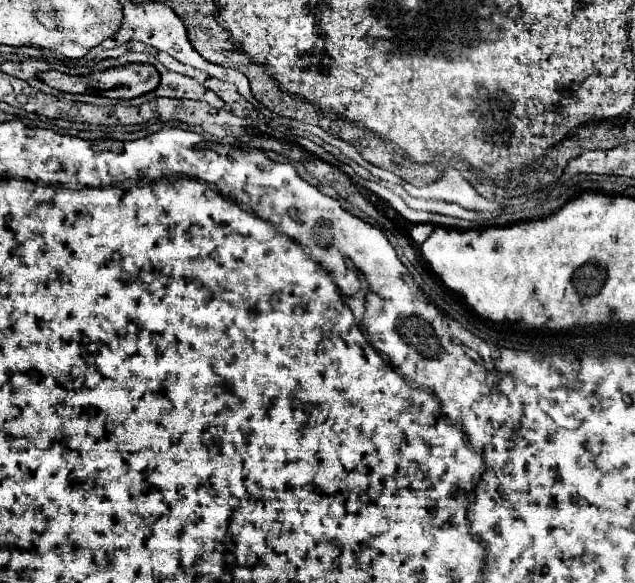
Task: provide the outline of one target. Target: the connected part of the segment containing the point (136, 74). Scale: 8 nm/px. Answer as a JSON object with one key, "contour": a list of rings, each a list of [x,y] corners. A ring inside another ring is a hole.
{"contour":[[[126,64],[102,72],[92,72],[88,76],[70,76],[62,72],[40,72],[38,78],[46,82],[50,88],[60,90],[60,92],[70,92],[70,94],[96,94],[96,96],[106,96],[106,98],[136,98],[146,92],[156,90],[160,82],[160,74],[152,64]]]}

